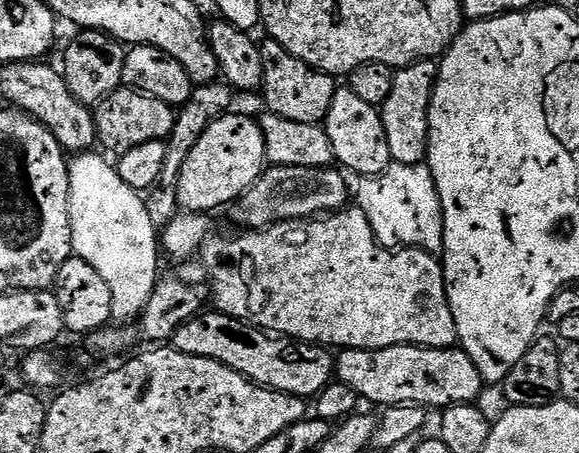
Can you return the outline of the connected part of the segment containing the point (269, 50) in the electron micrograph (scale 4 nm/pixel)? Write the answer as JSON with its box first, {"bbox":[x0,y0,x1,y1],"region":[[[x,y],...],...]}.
{"bbox":[261,39,337,125],"region":[[[270,39],[261,45],[263,60],[263,83],[261,94],[267,100],[266,108],[283,119],[293,119],[295,123],[318,125],[326,122],[329,107],[333,103],[333,95],[337,88],[336,78],[330,73],[322,73],[301,59],[289,55],[281,43]]]}

